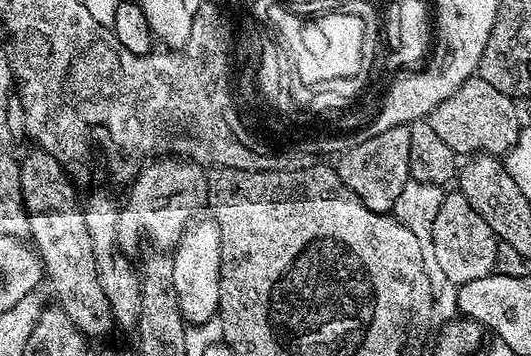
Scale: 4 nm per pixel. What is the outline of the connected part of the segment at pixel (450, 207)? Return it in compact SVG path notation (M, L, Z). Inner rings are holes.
M453 193L443 197L440 212L436 212L436 220L432 223L432 252L436 252L436 264L440 264L442 278L461 284L495 273L500 243L484 216L464 200L462 193Z

